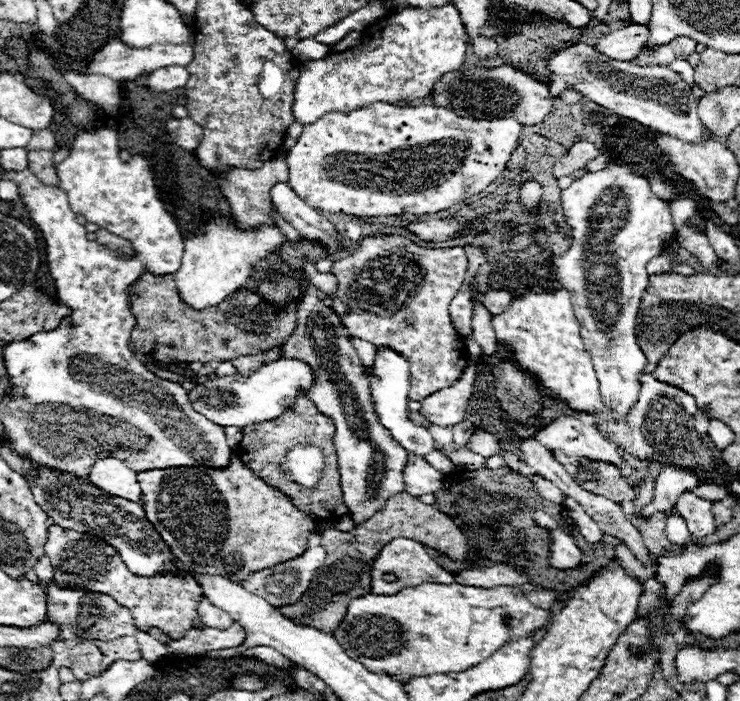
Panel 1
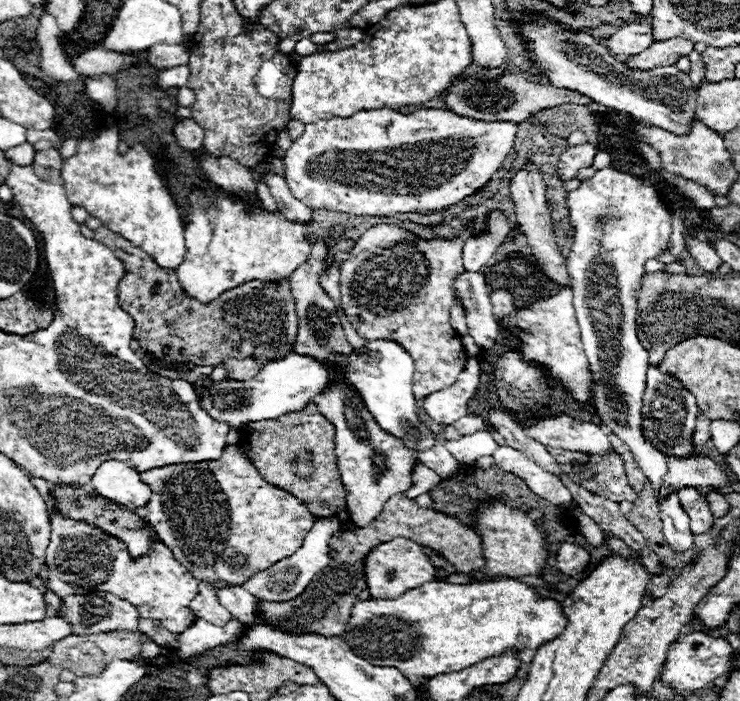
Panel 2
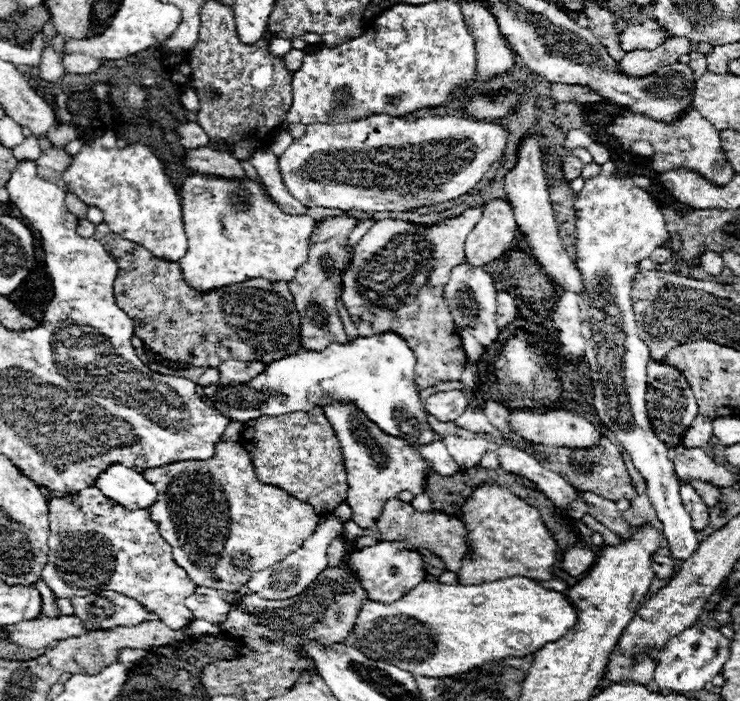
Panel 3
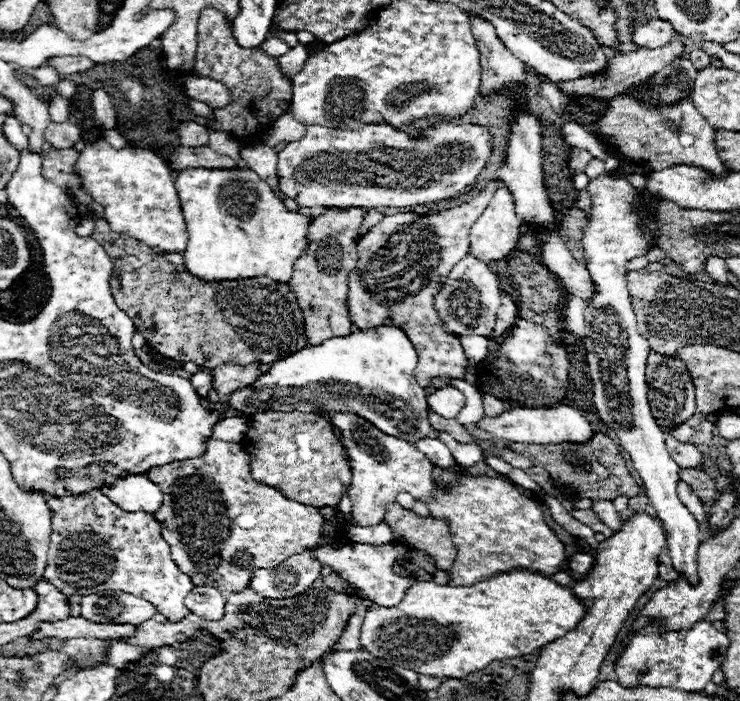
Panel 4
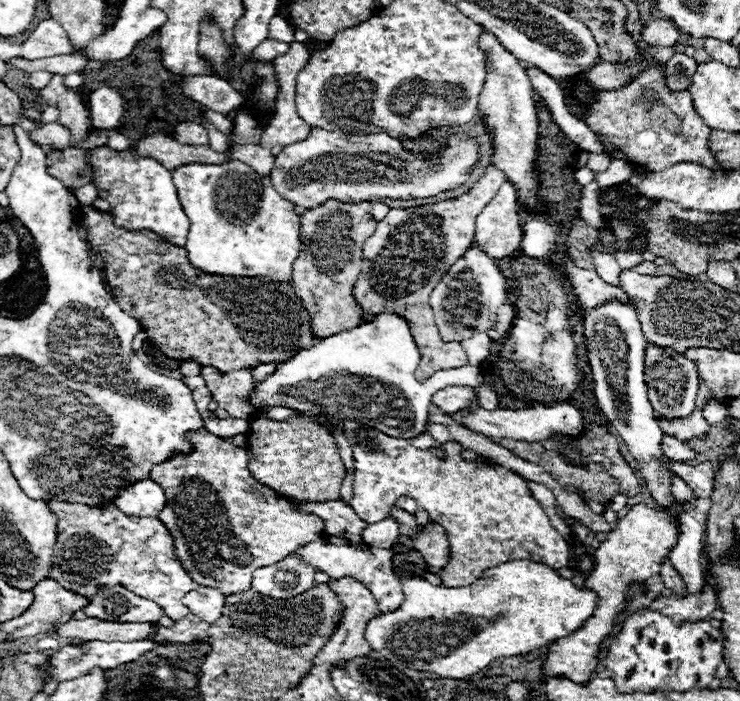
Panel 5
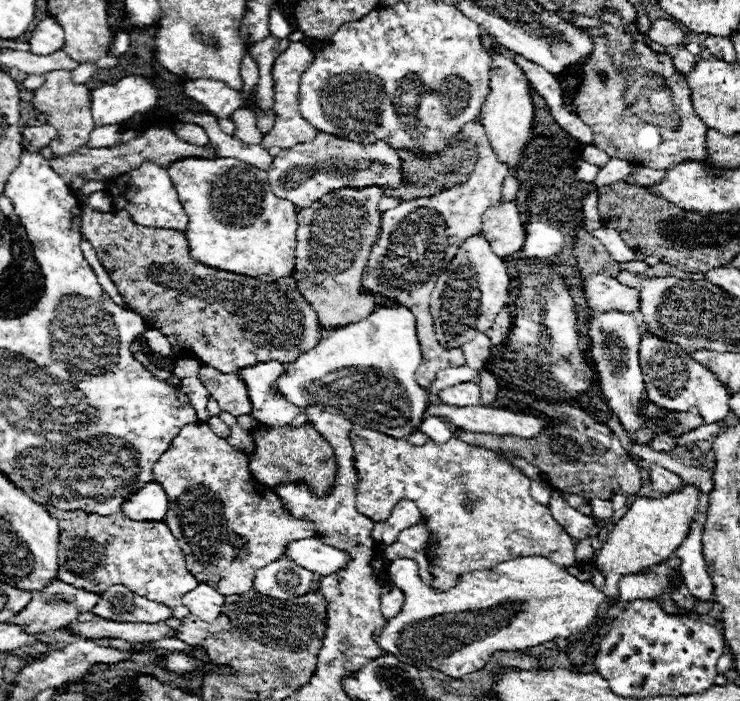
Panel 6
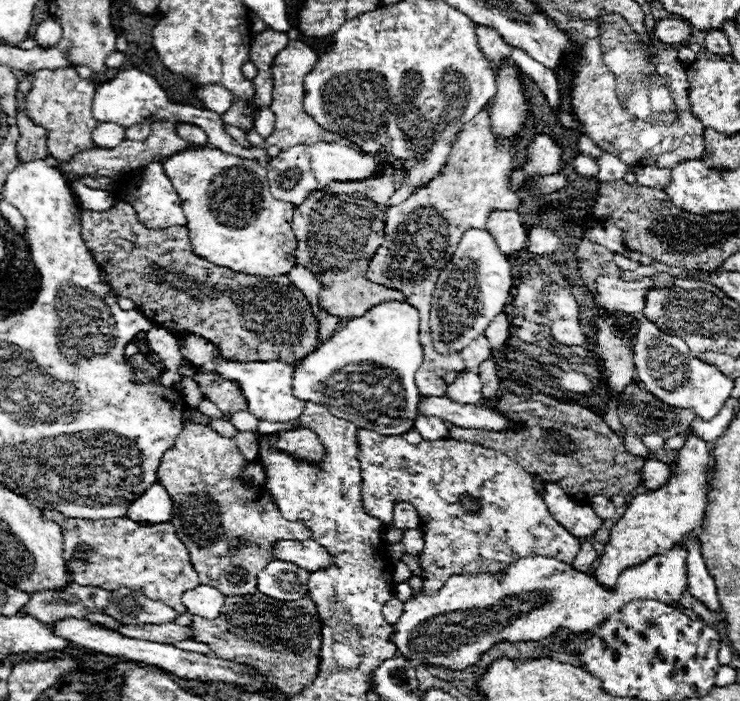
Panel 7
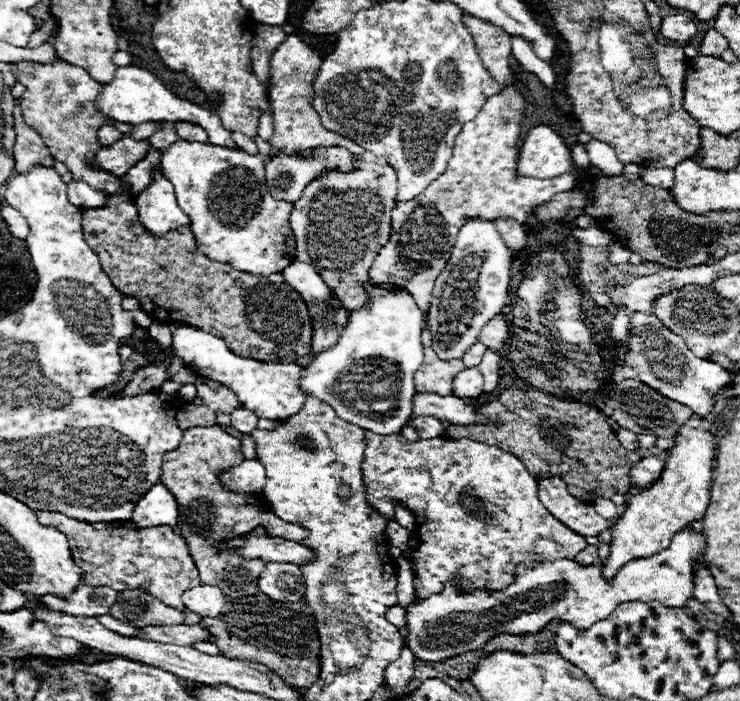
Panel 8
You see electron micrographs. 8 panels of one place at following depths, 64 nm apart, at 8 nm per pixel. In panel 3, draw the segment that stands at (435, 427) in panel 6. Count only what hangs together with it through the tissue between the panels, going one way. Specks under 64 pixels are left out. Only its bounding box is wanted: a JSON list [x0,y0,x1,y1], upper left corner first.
[442,436,488,468]

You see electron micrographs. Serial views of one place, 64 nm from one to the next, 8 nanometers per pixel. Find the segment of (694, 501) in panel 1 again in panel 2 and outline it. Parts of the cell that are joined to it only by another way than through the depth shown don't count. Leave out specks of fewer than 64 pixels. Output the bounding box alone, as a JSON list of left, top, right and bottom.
[678,488,714,534]

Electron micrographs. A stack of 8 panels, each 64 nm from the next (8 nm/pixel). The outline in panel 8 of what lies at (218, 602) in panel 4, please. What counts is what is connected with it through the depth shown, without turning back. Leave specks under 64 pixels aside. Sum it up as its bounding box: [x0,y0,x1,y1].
[182,584,226,618]

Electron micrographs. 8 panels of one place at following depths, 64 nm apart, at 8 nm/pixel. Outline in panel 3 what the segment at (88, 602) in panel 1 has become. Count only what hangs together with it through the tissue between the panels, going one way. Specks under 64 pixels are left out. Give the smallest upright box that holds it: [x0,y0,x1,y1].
[72,592,148,628]

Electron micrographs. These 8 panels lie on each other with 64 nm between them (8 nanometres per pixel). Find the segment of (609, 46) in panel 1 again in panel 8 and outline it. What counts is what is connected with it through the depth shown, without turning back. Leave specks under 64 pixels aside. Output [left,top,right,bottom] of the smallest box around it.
[662,12,698,40]

